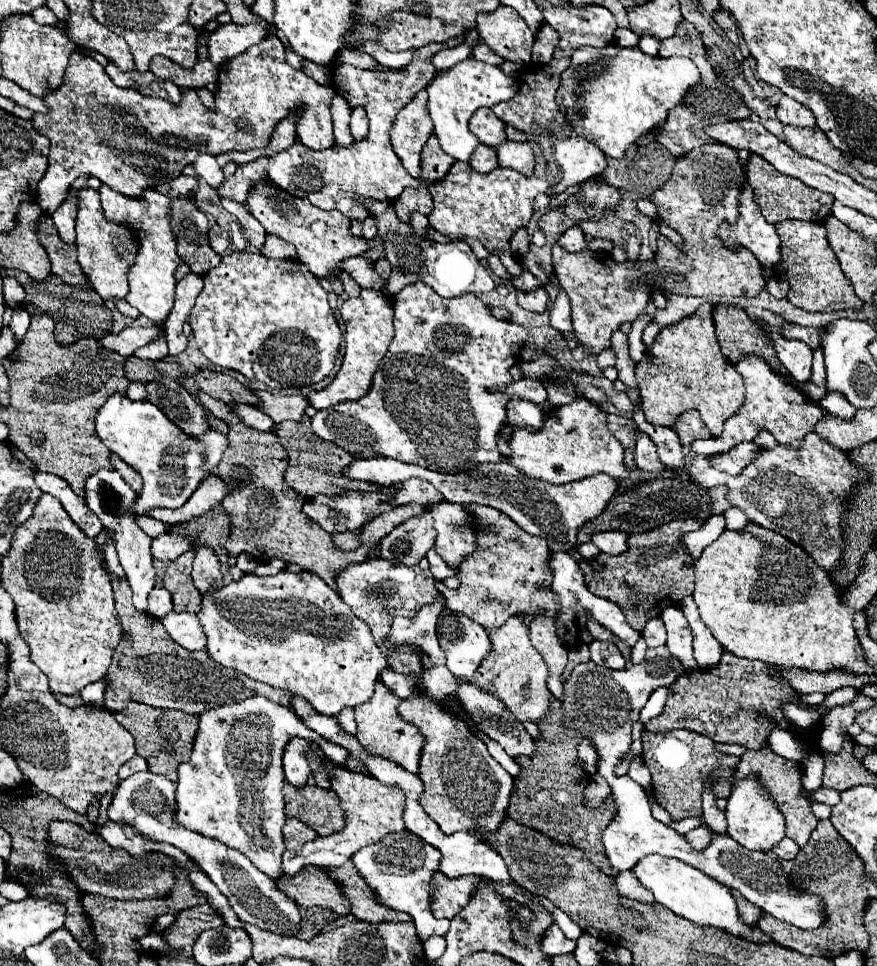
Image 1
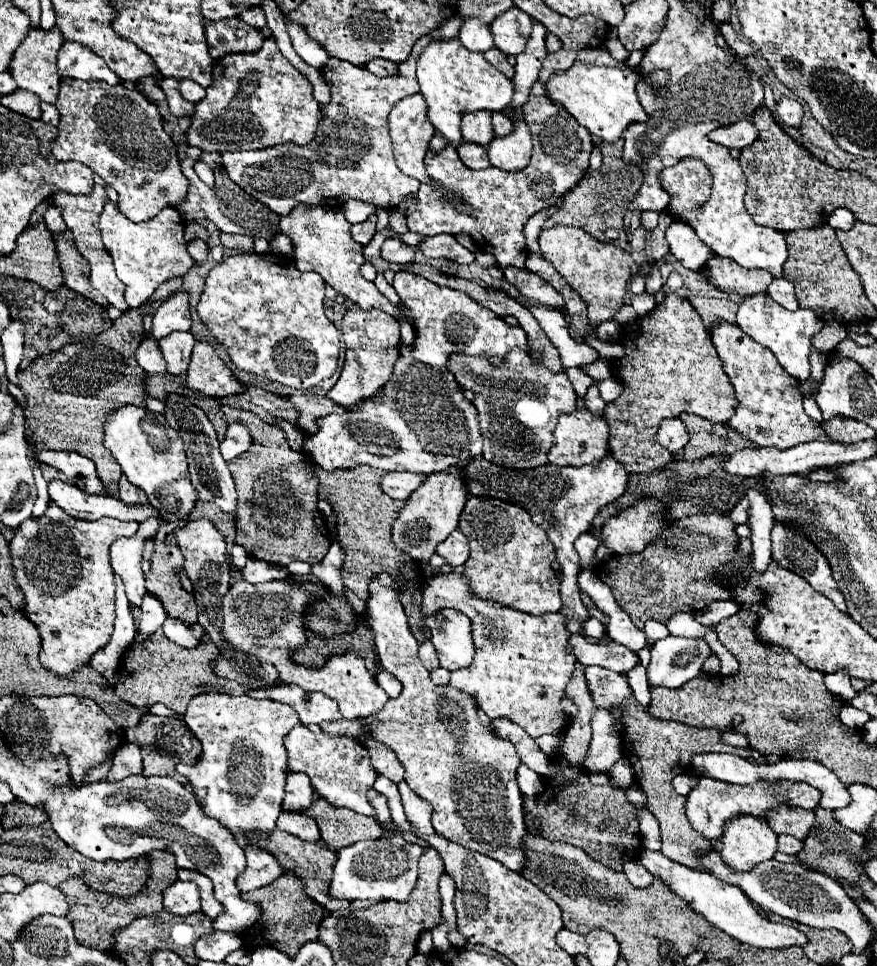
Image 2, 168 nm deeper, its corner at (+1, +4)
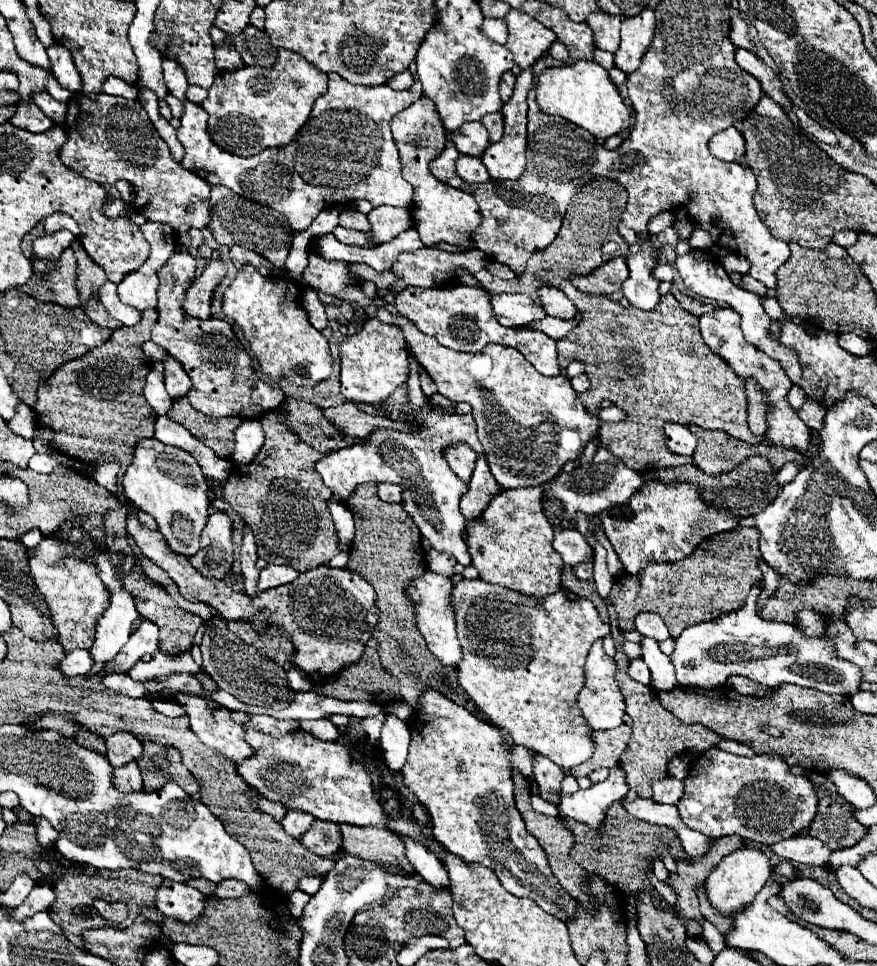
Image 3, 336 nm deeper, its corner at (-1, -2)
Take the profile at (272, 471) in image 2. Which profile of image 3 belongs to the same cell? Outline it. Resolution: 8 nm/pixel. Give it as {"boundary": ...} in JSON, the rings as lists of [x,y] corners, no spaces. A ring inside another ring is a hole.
{"boundary":[[[265,413],[261,417],[261,425],[265,431],[265,445],[261,447],[261,451],[255,455],[255,459],[249,465],[243,465],[231,471],[231,475],[227,477],[223,485],[223,499],[253,529],[255,541],[257,541],[257,555],[265,559],[267,563],[289,565],[299,573],[313,569],[317,565],[325,565],[337,555],[339,547],[337,547],[335,527],[333,527],[333,521],[327,509],[327,499],[333,493],[329,493],[319,473],[313,469],[313,461],[317,461],[321,453],[301,443],[299,437],[295,437],[293,433],[289,433],[285,425],[281,423],[281,417],[275,413]]]}

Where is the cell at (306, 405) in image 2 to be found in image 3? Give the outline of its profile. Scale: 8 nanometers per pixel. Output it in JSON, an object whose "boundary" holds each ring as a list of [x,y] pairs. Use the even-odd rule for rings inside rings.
{"boundary":[[[343,403],[337,407],[323,409],[323,417],[337,425],[345,435],[365,439],[373,429],[377,427],[387,427],[387,429],[409,429],[403,421],[391,421],[383,415],[371,415],[363,409],[359,409],[353,403]]]}

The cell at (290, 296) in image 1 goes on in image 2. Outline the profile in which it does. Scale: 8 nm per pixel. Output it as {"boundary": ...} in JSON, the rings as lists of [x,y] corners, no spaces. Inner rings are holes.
{"boundary":[[[241,253],[231,255],[223,263],[215,265],[205,281],[197,313],[209,333],[225,345],[235,367],[267,377],[293,389],[311,389],[329,379],[337,369],[339,359],[339,333],[335,325],[325,317],[323,309],[325,283],[317,273],[301,273],[293,267],[293,259],[277,253],[257,255]]]}

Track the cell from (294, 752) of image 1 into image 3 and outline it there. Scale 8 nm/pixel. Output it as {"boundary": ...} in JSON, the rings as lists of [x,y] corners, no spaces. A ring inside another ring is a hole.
{"boundary":[[[289,809],[285,819],[281,821],[281,825],[285,827],[285,831],[293,837],[301,837],[301,833],[305,833],[311,823],[315,821],[315,817],[309,817],[309,813],[305,811],[299,811],[299,809]]]}

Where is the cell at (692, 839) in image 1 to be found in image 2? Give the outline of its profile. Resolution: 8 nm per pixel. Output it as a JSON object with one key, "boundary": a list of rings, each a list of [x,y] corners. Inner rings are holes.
{"boundary":[[[701,775],[697,781],[697,787],[693,787],[691,793],[687,795],[685,813],[687,813],[689,823],[699,833],[715,841],[723,835],[725,823],[731,821],[731,817],[755,815],[759,819],[767,819],[767,811],[773,811],[785,805],[801,807],[801,809],[815,809],[819,805],[819,799],[821,799],[821,793],[809,783],[791,783],[785,779],[777,779],[777,781],[755,781],[751,785],[735,785],[735,783],[713,779],[709,775]]]}

